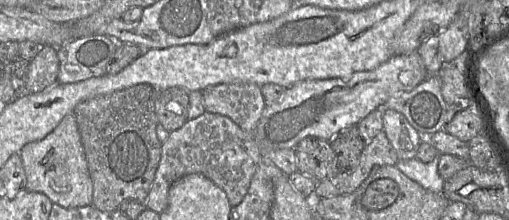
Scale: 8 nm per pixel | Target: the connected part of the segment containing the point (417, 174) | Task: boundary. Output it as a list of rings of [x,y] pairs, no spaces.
[[[439,156],[429,163],[423,163],[417,158],[398,160],[396,166],[407,177],[419,183],[425,189],[442,193],[445,180],[438,172]]]

